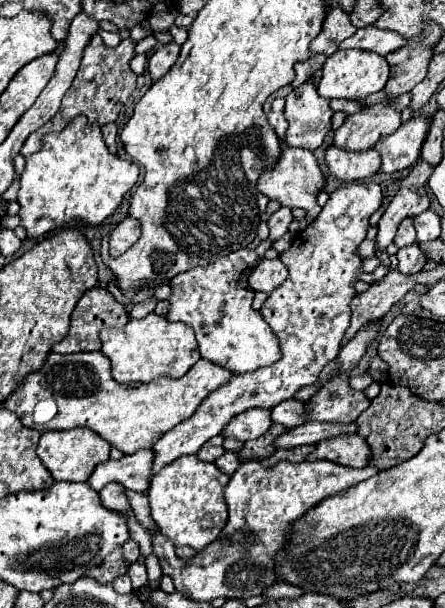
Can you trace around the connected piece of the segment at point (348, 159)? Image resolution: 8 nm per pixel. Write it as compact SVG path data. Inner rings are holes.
M329 147L325 151L325 161L329 173L343 183L353 183L373 177L381 169L381 157L375 149L345 153L345 151L337 151L337 147Z

